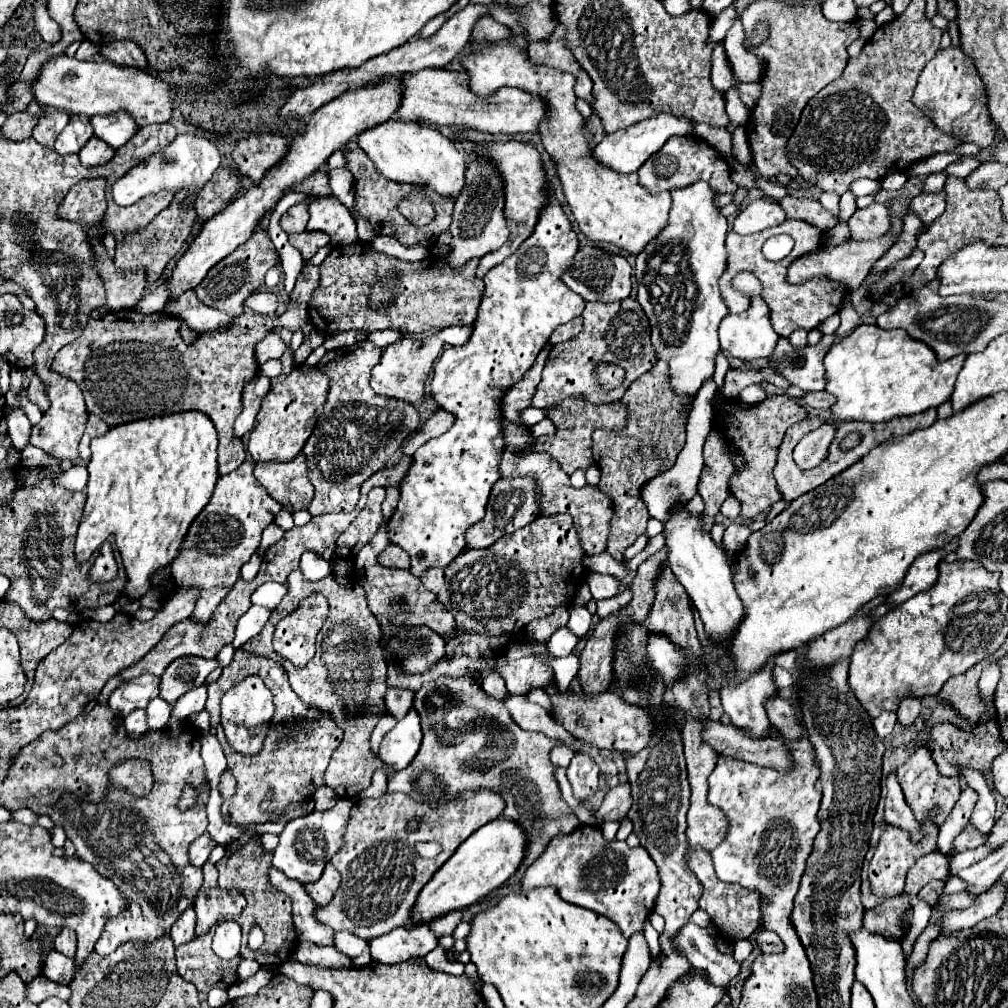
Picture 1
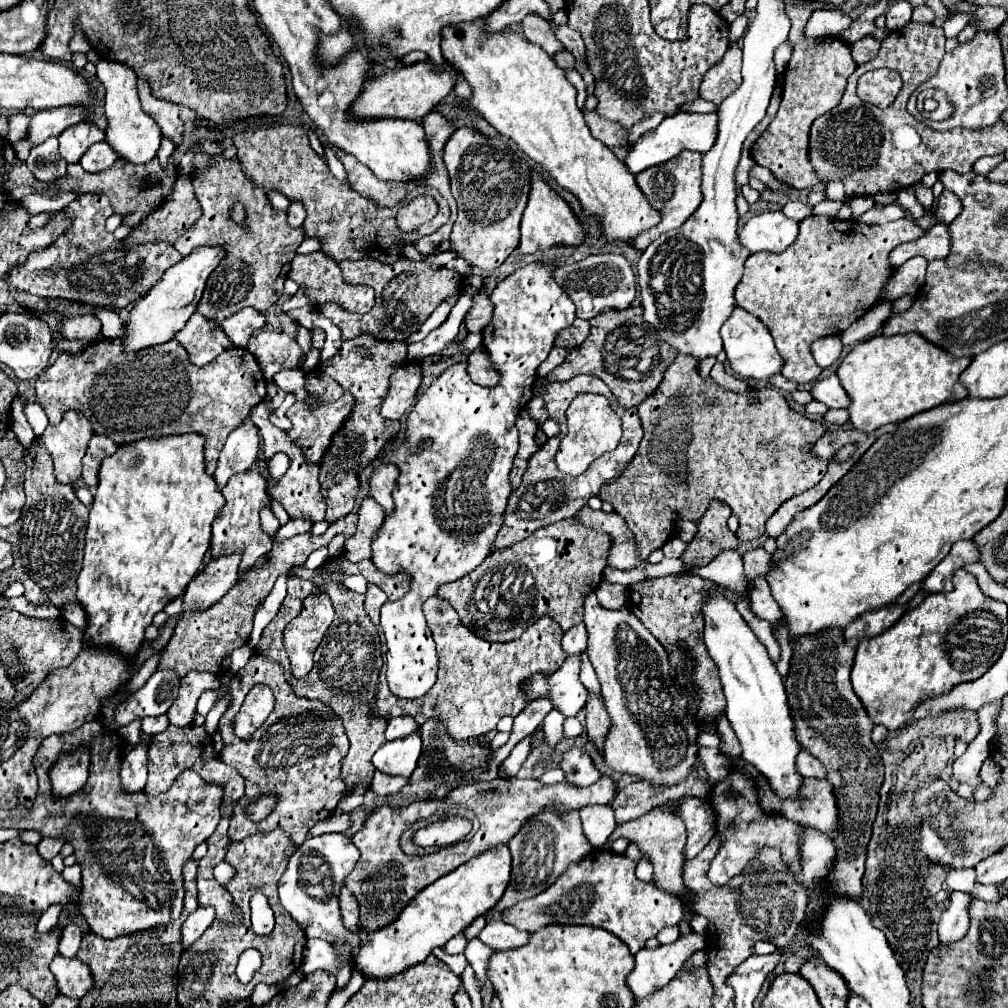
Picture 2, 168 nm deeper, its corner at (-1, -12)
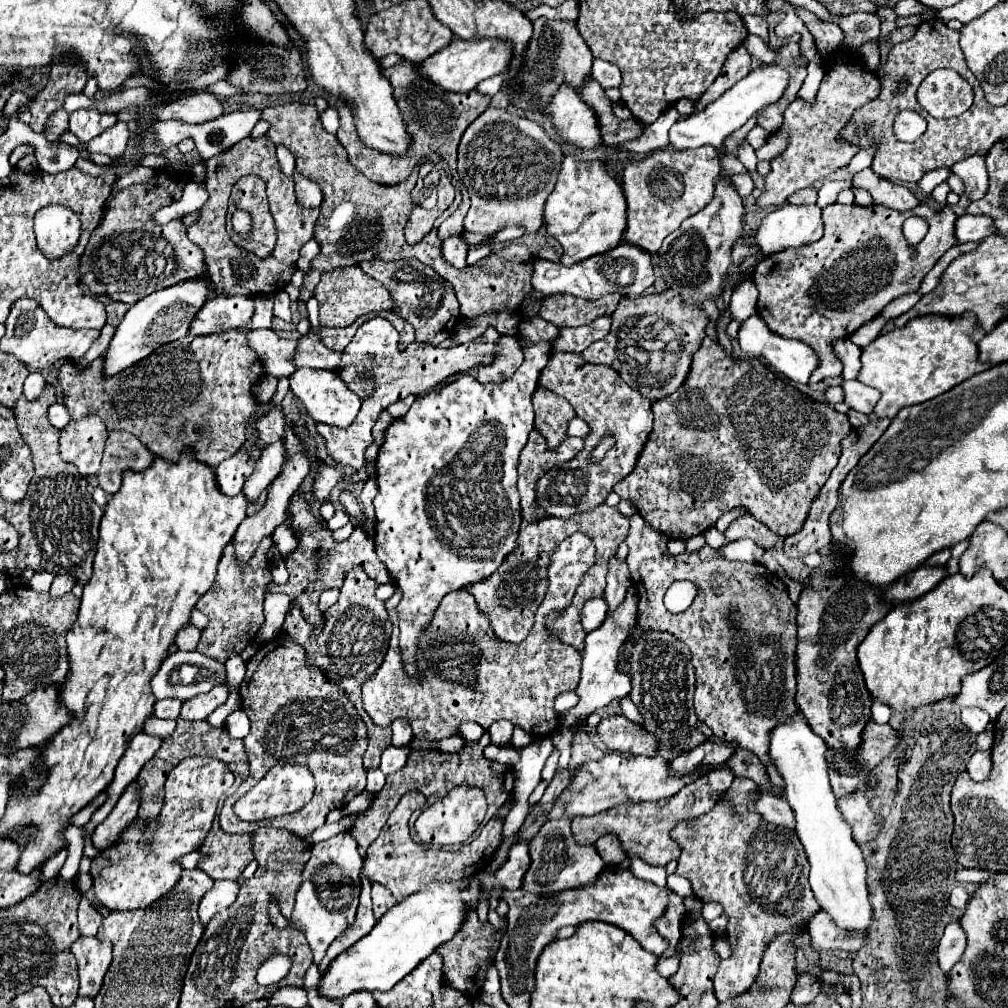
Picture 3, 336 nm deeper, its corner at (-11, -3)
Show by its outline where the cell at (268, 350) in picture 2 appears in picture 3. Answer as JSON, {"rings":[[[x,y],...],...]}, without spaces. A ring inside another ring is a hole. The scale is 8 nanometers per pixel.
{"rings":[[[316,334],[302,336],[298,340],[298,352],[294,358],[296,366],[312,366],[312,368],[326,368],[326,370],[340,370],[342,366],[342,352],[328,350]]]}

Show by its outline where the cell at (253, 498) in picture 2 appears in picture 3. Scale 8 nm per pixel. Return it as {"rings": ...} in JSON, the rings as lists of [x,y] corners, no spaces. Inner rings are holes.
{"rings":[[[282,440],[270,444],[268,448],[262,450],[260,458],[254,464],[254,472],[250,474],[250,478],[244,484],[244,494],[250,502],[256,502],[260,492],[264,492],[270,486],[270,482],[282,472],[284,454],[286,452],[284,452],[284,442]]]}

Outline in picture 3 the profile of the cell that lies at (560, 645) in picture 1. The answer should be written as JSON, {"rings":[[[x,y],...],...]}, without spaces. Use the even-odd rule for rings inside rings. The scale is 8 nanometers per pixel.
{"rings":[[[598,596],[598,598],[590,598],[584,608],[582,608],[582,626],[586,632],[592,632],[596,630],[602,622],[604,622],[604,616],[608,614],[608,604],[604,600],[604,596]]]}

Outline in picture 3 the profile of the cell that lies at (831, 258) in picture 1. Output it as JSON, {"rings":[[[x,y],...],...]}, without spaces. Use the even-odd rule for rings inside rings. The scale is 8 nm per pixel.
{"rings":[[[962,216],[956,220],[956,238],[960,244],[964,242],[978,242],[986,236],[998,234],[998,228],[994,226],[990,216]]]}

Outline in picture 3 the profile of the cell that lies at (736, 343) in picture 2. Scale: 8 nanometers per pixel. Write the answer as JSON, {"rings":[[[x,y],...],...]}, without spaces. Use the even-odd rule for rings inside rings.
{"rings":[[[758,314],[750,316],[750,318],[742,324],[738,336],[740,336],[740,338],[738,338],[738,340],[740,340],[740,346],[742,346],[742,350],[744,350],[748,356],[768,360],[778,372],[786,374],[786,376],[788,376],[790,380],[794,380],[794,382],[808,384],[812,372],[814,372],[816,366],[818,366],[818,356],[816,356],[816,352],[814,352],[808,344],[798,342],[798,340],[786,340],[786,338],[782,338],[782,336],[776,336],[774,332],[770,332],[770,328],[764,324],[764,320],[760,320]]]}

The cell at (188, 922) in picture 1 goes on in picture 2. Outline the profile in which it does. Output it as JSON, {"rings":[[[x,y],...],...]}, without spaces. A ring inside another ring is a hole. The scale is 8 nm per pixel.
{"rings":[[[198,907],[192,915],[188,915],[188,919],[182,925],[182,949],[188,949],[196,939],[200,939],[200,935],[212,925],[214,921],[214,911],[212,909],[202,909]]]}

